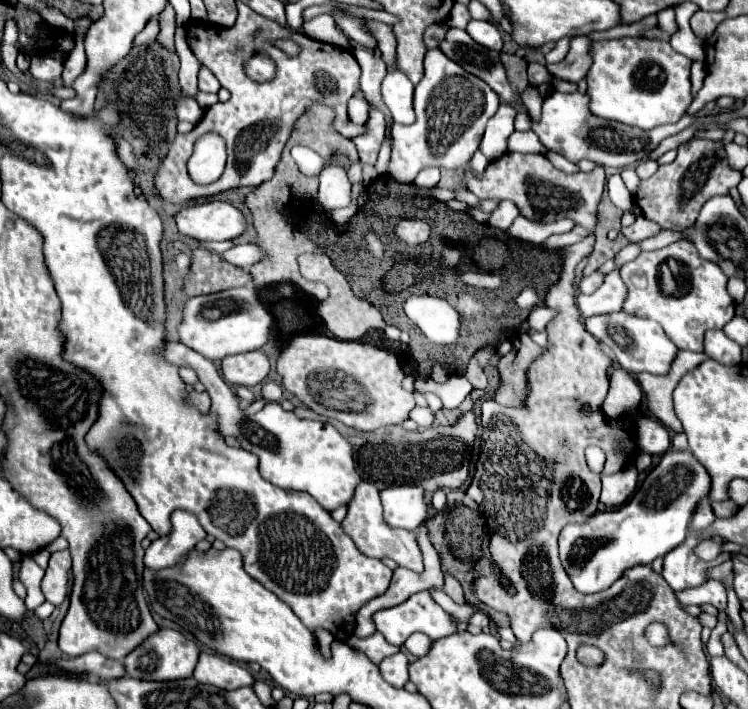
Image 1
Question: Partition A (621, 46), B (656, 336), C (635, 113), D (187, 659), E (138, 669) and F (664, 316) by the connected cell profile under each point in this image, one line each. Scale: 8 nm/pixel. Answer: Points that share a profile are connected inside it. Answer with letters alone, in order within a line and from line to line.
A C
B
D E
F

